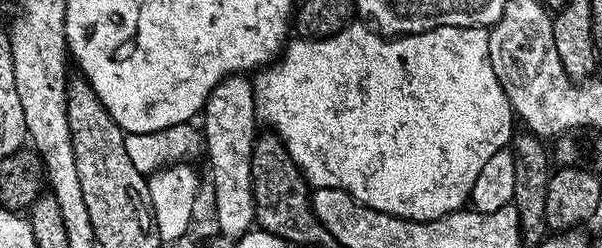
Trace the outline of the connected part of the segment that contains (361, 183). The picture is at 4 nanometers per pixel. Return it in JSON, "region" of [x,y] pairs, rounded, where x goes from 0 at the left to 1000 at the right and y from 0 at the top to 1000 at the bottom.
{"region":[[[588,85],[565,133],[548,141],[542,157],[488,149],[470,185],[460,238],[437,266],[420,306],[422,460],[434,492],[437,480],[449,508],[444,516],[467,560],[485,649],[502,685],[502,710],[517,758],[550,754],[576,770],[593,819],[625,843],[631,859],[654,867],[659,883],[709,899],[749,867],[752,851],[769,847],[781,819],[784,746],[791,746],[797,681],[811,665],[811,633],[836,605],[857,540],[857,468],[824,310],[824,278],[817,278],[817,246],[811,230],[812,145],[812,121],[804,109],[726,109],[689,141],[636,149],[611,117],[606,89]]]}

